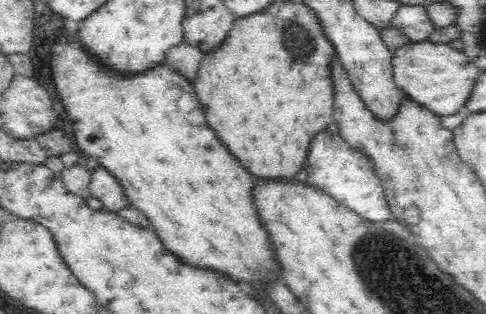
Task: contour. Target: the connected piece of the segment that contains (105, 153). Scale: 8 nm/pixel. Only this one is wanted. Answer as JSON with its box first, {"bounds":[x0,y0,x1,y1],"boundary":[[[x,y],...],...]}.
{"bounds":[49,25,277,285],"boundary":[[[59,25],[59,29],[55,31],[53,43],[49,47],[49,67],[51,67],[51,79],[55,85],[55,91],[59,95],[59,101],[63,103],[69,123],[71,123],[72,133],[75,135],[76,145],[79,147],[80,155],[87,155],[91,159],[95,159],[100,167],[104,167],[117,181],[123,186],[125,195],[130,201],[130,205],[135,206],[139,211],[143,212],[147,220],[153,225],[160,241],[173,251],[177,257],[185,259],[185,263],[193,263],[199,267],[215,267],[223,273],[233,275],[235,279],[243,279],[249,281],[253,285],[257,285],[257,279],[261,277],[263,271],[275,271],[277,273],[277,265],[271,259],[271,249],[269,249],[269,237],[265,235],[261,223],[257,221],[253,203],[249,199],[249,189],[251,189],[251,173],[241,165],[241,161],[219,141],[219,137],[215,135],[215,131],[209,127],[207,118],[205,118],[205,108],[203,107],[199,96],[197,96],[193,82],[181,72],[175,70],[173,66],[166,61],[159,62],[146,70],[140,72],[122,72],[115,70],[113,67],[107,67],[99,61],[97,54],[89,49],[81,40],[81,36],[73,31],[67,31],[65,25]]]}

